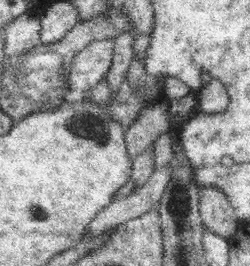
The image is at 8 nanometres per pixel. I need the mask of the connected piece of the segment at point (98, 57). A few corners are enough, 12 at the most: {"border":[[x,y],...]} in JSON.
{"border":[[113,38],[75,55],[68,87],[94,88],[112,65]]}

